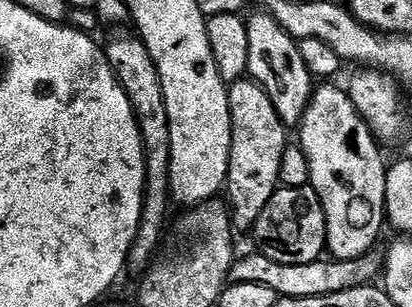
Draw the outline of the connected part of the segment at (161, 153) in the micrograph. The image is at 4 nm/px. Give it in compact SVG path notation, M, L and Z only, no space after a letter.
M123 25L116 26L115 31L105 42L105 54L117 81L131 102L131 108L135 110L135 120L139 122L139 132L143 138L143 152L147 158L147 190L143 193L143 220L139 226L137 237L131 246L130 266L146 268L152 262L151 254L159 247L163 239L163 226L167 223L167 207L171 203L171 182L169 181L169 161L171 160L171 138L169 137L169 113L165 109L165 93L161 85L161 73L157 73L157 65L145 45L134 30Z

